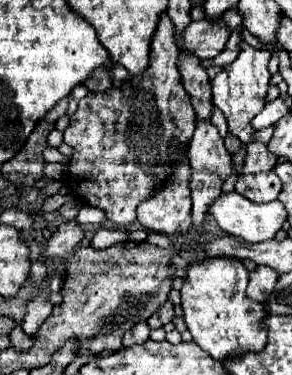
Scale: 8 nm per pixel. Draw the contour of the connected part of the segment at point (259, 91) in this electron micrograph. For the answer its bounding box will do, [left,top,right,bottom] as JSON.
[212,42,272,144]

